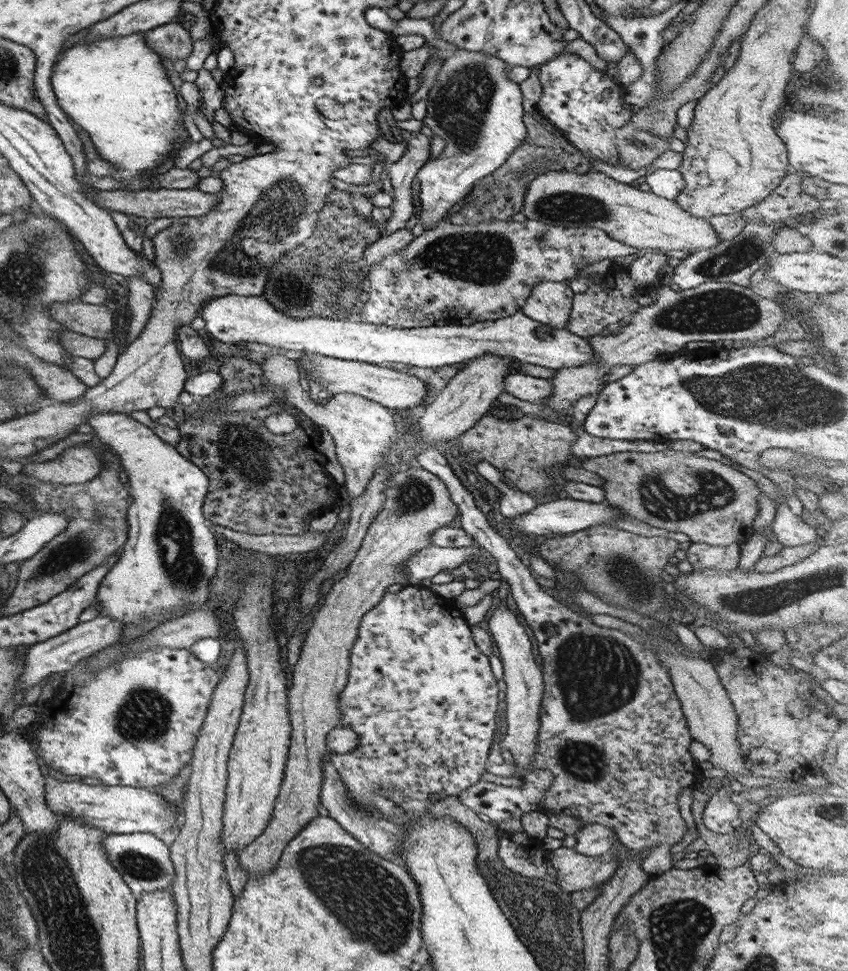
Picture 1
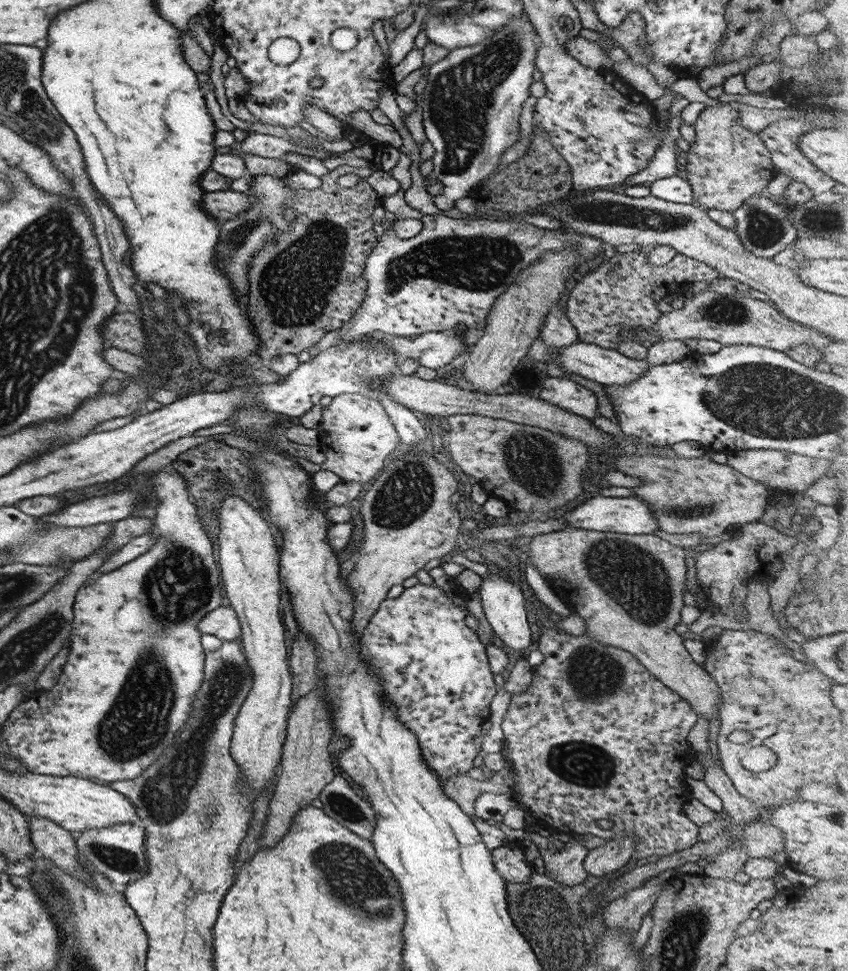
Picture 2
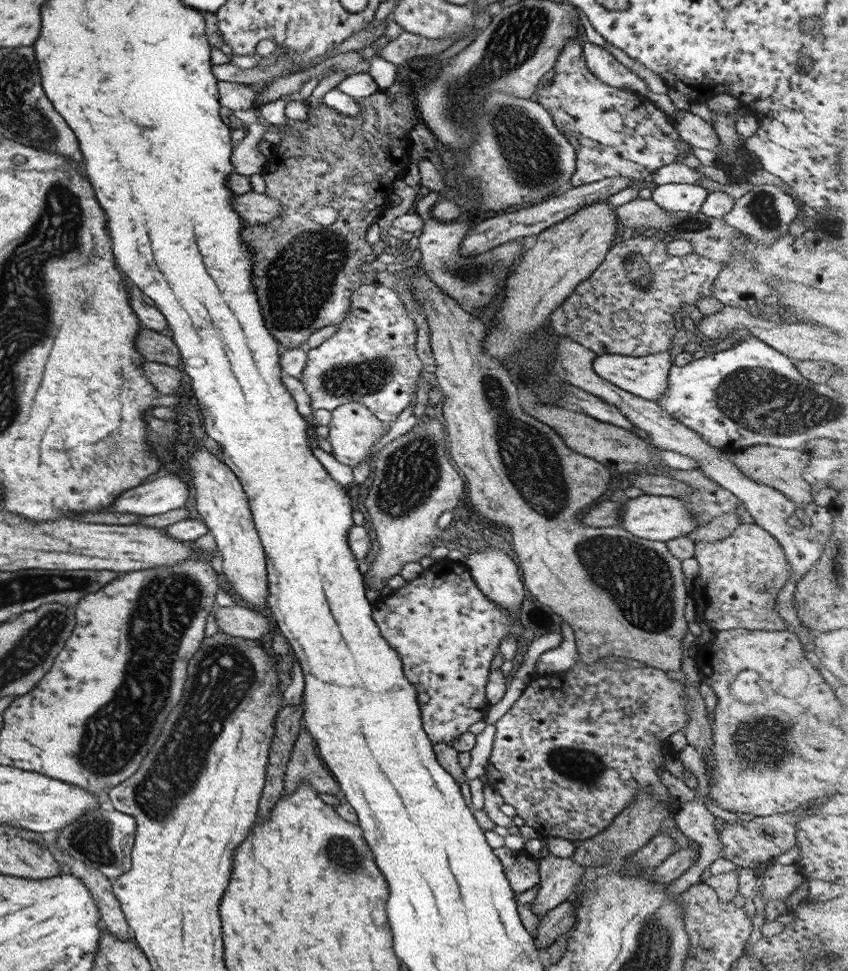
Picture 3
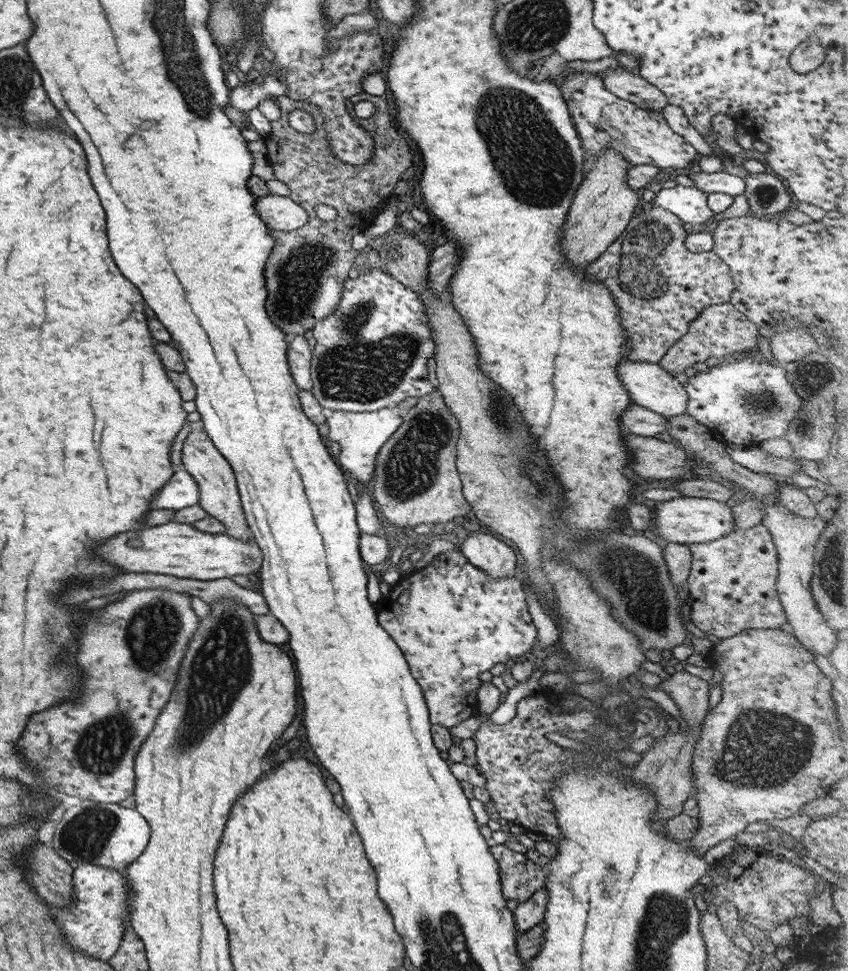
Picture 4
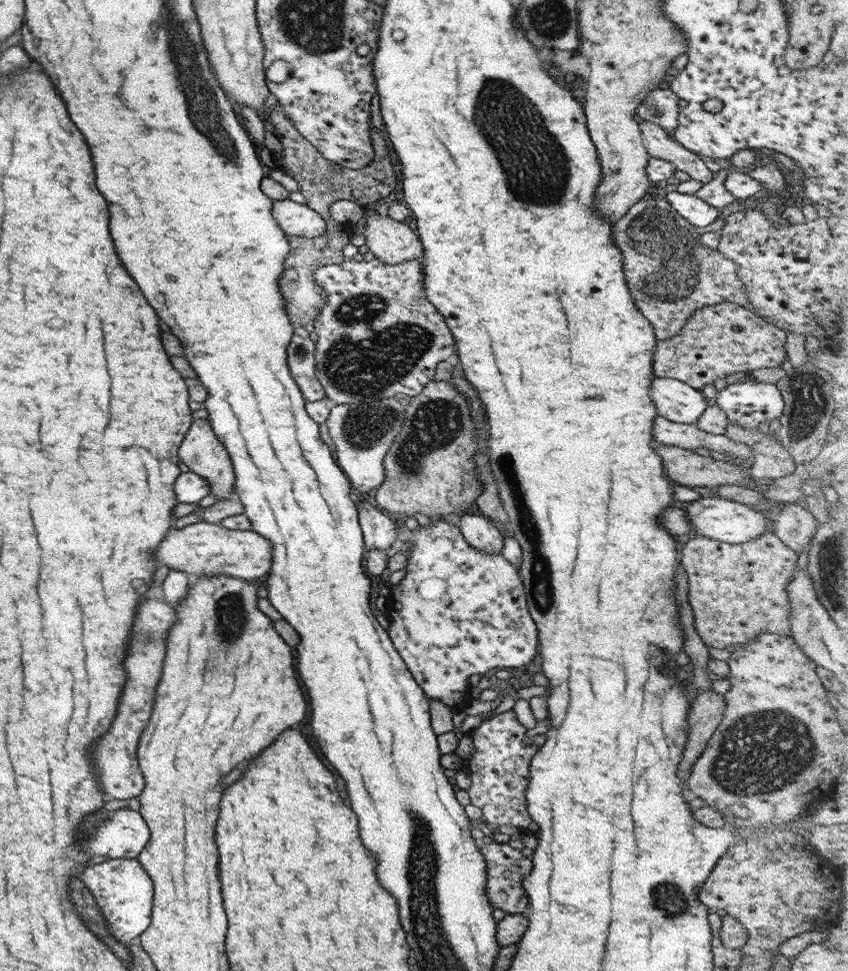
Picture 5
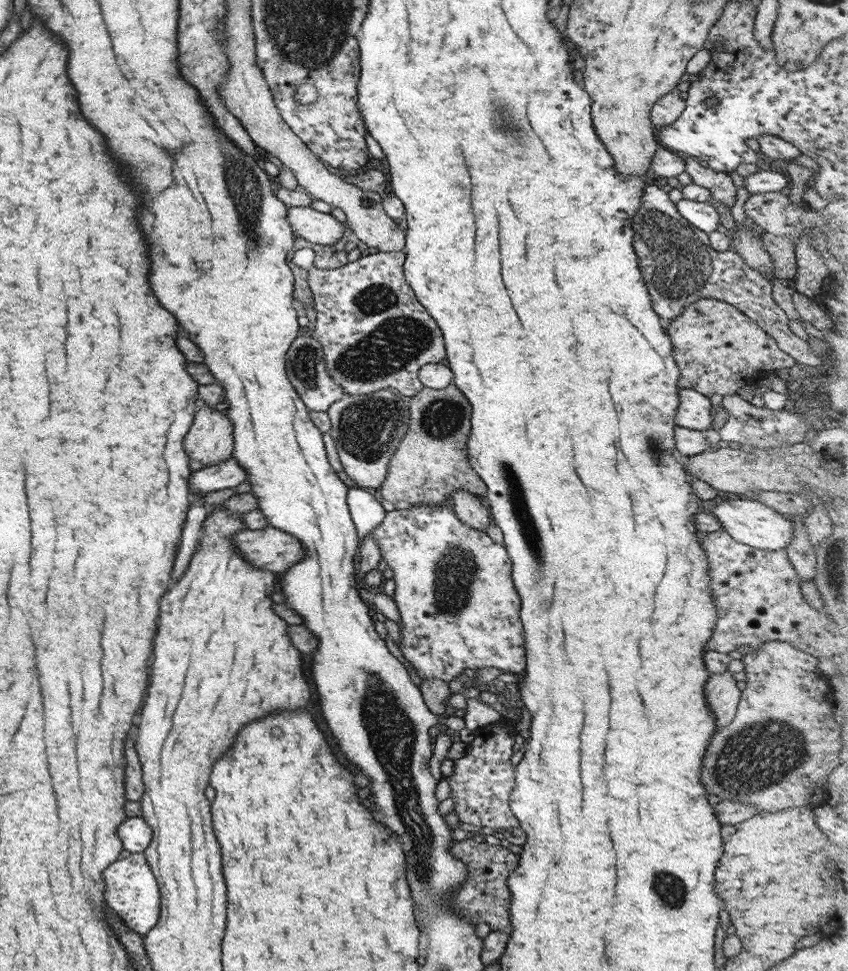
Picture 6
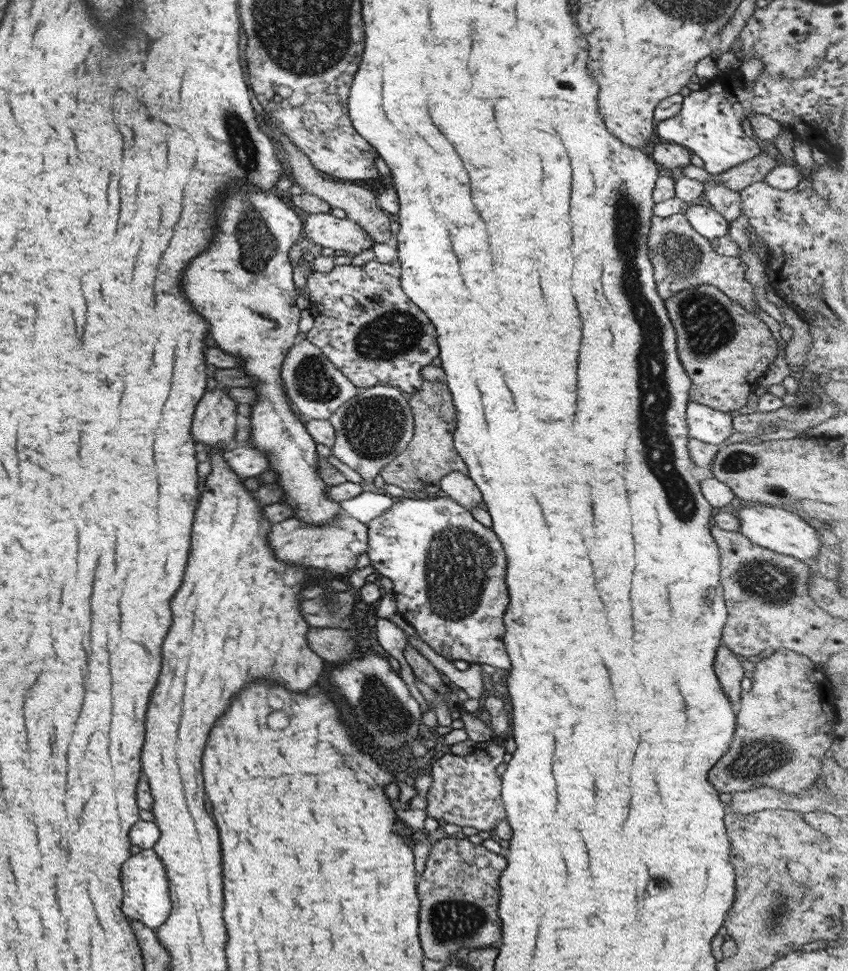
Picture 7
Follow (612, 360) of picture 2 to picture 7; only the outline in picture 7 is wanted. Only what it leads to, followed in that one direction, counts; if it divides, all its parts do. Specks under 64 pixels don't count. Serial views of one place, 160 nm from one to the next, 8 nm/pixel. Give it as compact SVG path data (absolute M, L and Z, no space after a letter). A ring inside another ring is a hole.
M687 402L684 419L688 436L707 444L717 445L732 433L732 418L727 413L697 402Z

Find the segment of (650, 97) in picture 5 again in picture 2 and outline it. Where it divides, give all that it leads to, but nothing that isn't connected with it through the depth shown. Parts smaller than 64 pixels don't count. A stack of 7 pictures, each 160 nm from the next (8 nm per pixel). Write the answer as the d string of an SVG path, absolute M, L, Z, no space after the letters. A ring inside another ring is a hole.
M573 37L564 42L564 49L569 56L572 56L585 68L591 68L597 72L602 72L610 78L614 78L614 63L605 54L605 51L593 41L583 39L583 37Z

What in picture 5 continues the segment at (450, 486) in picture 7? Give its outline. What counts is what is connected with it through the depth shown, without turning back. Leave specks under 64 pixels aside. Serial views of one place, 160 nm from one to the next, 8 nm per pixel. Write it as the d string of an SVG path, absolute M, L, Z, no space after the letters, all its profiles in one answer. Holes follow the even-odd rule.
M475 510L465 512L458 519L458 528L469 547L487 554L500 554L504 532L489 518Z

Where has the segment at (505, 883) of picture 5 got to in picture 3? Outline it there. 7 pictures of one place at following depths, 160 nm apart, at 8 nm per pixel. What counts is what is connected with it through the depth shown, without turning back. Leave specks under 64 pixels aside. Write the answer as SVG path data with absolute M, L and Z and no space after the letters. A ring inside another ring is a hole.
M501 846L493 848L492 853L500 860L504 876L515 894L529 890L539 882L538 863L525 850L511 850Z

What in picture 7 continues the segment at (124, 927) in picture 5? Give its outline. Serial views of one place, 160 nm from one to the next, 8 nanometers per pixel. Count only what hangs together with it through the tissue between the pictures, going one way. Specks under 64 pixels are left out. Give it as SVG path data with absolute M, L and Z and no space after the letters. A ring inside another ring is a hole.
M141 849L131 855L121 865L122 899L120 911L129 919L144 924L147 928L156 929L161 926L171 910L171 901L167 890L165 868L151 849Z

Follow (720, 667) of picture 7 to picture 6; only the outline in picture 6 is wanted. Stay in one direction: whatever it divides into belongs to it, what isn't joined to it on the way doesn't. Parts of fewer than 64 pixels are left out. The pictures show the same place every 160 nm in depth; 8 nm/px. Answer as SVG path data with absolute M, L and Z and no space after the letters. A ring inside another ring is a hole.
M726 669L723 673L709 675L704 684L704 699L714 718L714 730L717 731L729 724L739 700L740 691L735 686L732 674Z

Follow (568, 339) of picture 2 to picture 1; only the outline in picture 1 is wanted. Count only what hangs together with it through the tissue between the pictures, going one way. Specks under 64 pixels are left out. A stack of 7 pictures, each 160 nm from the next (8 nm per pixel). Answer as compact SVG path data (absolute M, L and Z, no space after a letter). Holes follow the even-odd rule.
M539 281L519 311L549 328L567 330L572 297L572 291L563 283Z

